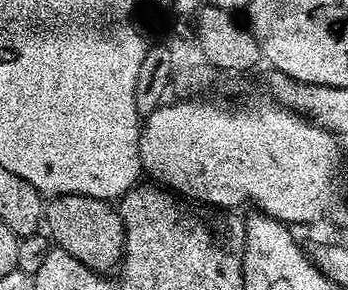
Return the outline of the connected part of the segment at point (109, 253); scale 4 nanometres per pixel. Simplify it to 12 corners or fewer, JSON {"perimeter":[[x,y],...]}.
{"perimeter":[[73,192],[44,212],[57,247],[99,274],[126,251],[122,213]]}

